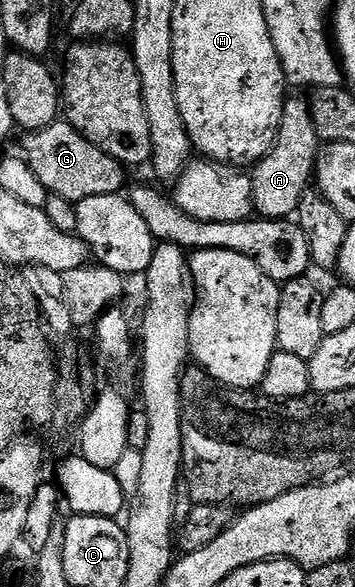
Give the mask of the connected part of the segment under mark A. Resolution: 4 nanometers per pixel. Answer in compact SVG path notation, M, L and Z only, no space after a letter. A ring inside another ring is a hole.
M286 99L281 115L281 125L269 153L252 165L253 210L266 220L283 220L292 217L305 192L310 191L315 176L319 141L315 124L311 122L311 110L304 99Z

